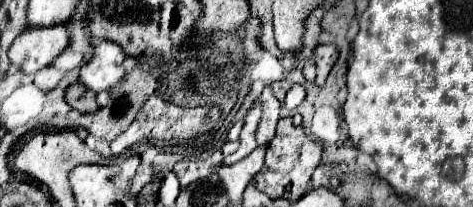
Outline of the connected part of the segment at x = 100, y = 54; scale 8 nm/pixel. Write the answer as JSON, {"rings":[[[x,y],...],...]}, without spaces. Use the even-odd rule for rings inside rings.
{"rings":[[[97,42],[93,44],[93,58],[81,68],[79,82],[83,82],[93,92],[109,92],[125,76],[125,54],[117,44]]]}

